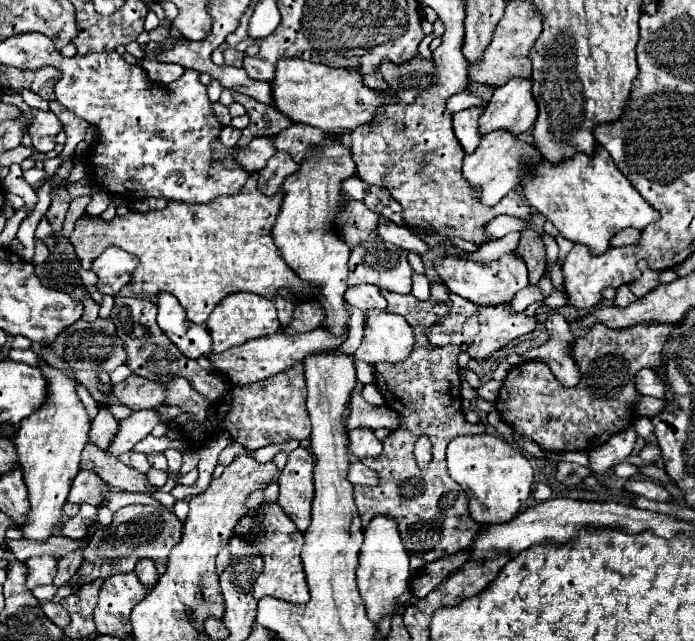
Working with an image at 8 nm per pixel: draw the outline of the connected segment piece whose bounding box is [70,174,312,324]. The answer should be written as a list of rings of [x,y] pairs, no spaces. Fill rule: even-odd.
[[[250,174],[242,192],[220,196],[208,204],[170,202],[164,210],[128,212],[112,220],[82,216],[70,240],[84,270],[90,270],[92,262],[108,246],[118,246],[138,256],[140,264],[130,278],[134,296],[170,292],[186,310],[186,318],[194,324],[204,324],[222,298],[242,290],[266,298],[284,296],[294,304],[310,302],[312,288],[282,262],[270,236],[284,196],[264,196],[256,188],[256,178],[258,174]]]

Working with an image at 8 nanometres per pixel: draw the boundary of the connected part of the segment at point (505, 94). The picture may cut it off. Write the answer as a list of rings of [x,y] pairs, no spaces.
[[[510,80],[494,90],[484,114],[480,116],[480,134],[506,130],[514,136],[526,132],[538,116],[536,102],[532,100],[530,80]]]

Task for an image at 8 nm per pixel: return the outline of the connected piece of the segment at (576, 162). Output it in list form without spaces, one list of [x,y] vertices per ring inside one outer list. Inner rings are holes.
[[[596,146],[594,154],[576,152],[568,160],[538,162],[524,160],[524,180],[520,182],[522,194],[546,220],[550,220],[560,234],[576,244],[586,244],[594,254],[602,254],[612,236],[622,228],[646,228],[656,222],[658,212],[636,192],[636,188],[616,168],[608,152]]]

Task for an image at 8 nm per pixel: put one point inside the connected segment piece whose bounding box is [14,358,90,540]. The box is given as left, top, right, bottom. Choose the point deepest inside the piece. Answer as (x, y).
(49, 443)

